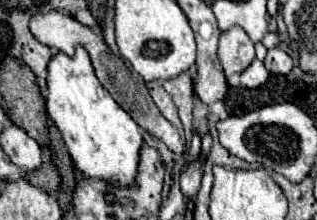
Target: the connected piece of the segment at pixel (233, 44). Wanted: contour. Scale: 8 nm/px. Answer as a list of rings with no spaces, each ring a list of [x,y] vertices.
[[[232,26],[220,36],[218,58],[226,76],[240,74],[254,60],[254,42],[240,30],[240,26]]]

